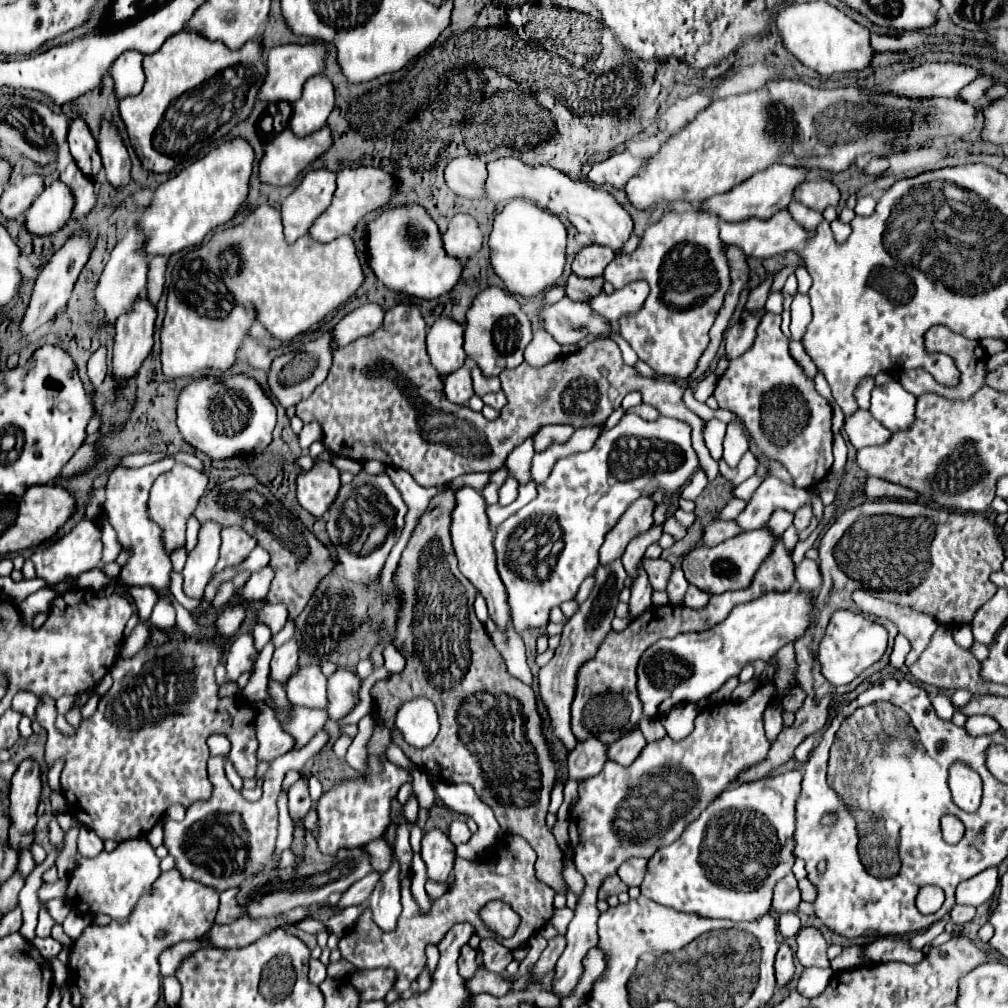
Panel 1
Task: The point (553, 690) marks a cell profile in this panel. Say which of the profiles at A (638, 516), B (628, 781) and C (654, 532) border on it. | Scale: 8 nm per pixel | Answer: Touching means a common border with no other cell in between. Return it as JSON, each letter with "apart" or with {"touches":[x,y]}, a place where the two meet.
{"A":{"touches":[609,562]},"B":"apart","C":{"touches":[623,567]}}

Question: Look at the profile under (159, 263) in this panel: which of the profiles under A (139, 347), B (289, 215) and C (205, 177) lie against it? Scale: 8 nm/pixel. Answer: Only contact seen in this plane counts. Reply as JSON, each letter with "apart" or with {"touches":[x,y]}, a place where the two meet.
{"A":{"touches":[150,300]},"B":"apart","C":{"touches":[160,254]}}

